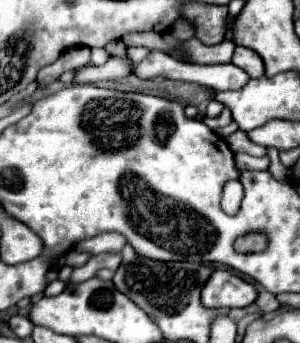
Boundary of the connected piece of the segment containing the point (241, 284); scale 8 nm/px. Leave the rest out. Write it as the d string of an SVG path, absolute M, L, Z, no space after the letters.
M214 269L202 287L202 305L210 309L246 307L256 301L256 289L228 269Z

